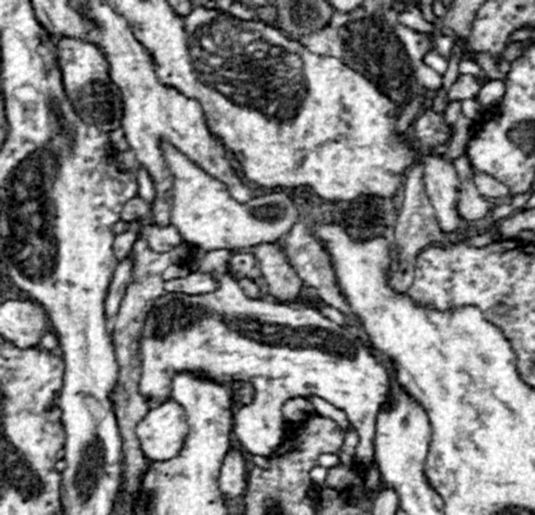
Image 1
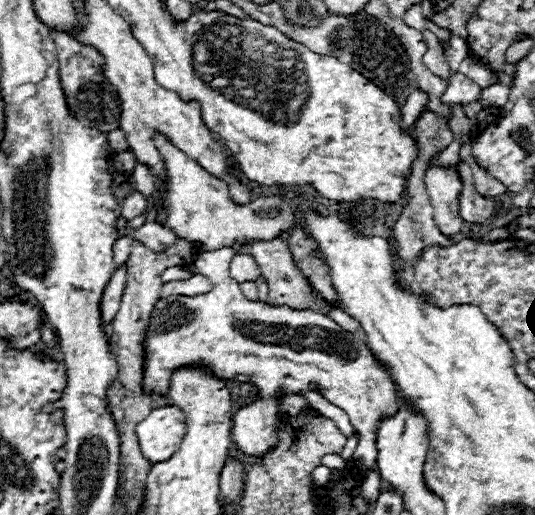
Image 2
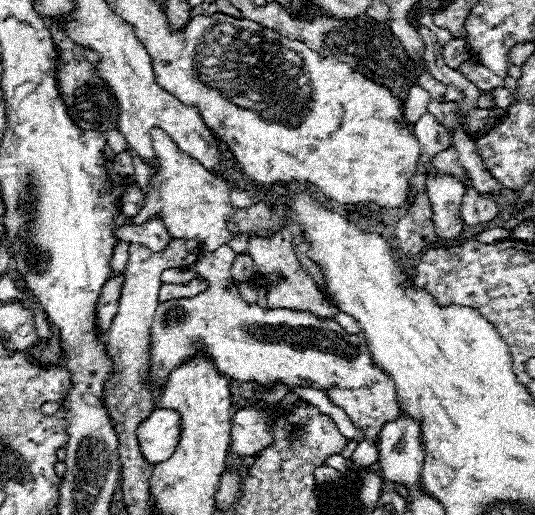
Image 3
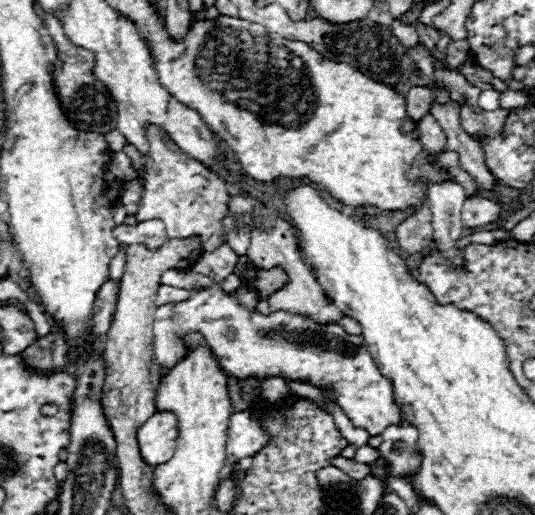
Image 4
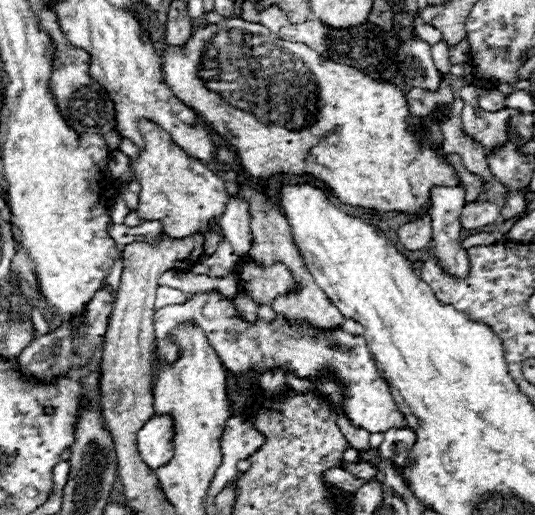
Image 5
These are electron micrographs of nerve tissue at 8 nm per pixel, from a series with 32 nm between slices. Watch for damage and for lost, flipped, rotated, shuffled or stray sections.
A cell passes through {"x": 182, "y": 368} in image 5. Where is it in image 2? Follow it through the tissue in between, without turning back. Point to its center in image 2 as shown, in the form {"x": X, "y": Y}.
{"x": 182, "y": 495}

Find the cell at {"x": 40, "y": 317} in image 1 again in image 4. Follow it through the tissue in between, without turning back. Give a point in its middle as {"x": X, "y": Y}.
{"x": 15, "y": 330}

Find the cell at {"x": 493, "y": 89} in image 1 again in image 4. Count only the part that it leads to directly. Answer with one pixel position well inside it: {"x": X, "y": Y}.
{"x": 514, "y": 99}

